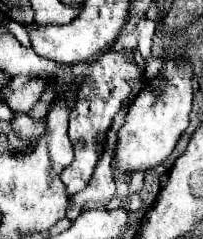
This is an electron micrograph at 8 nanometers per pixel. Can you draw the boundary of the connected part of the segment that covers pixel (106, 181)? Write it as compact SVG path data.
M103 141L103 149L99 153L99 161L95 165L95 171L93 171L93 177L91 177L87 189L75 194L80 194L78 216L81 209L85 206L85 202L99 205L99 203L111 201L111 197L115 195L115 177L113 177L111 163L113 163L113 155L107 151L107 145Z

